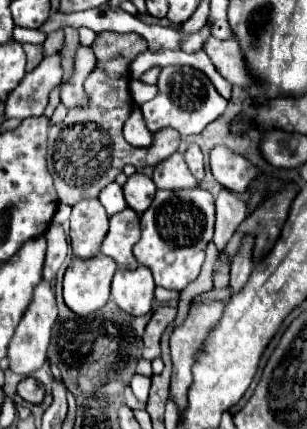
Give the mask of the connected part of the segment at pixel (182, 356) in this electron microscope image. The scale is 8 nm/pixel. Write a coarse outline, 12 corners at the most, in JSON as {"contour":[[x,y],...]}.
{"contour":[[195,301],[169,337],[171,393],[185,409],[193,353],[223,301]]}

